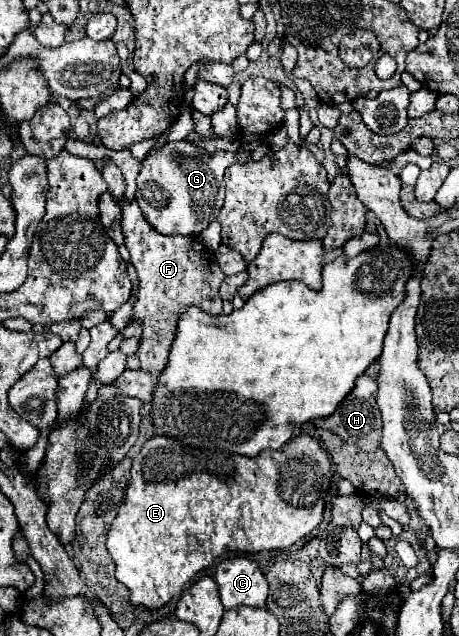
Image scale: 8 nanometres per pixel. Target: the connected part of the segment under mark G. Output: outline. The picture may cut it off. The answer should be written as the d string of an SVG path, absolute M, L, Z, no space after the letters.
M179 140L179 142L167 142L161 148L151 148L147 152L147 156L141 162L141 170L137 176L137 202L139 208L145 216L145 220L161 234L181 234L181 236L199 236L201 230L205 230L219 214L221 206L223 206L223 198L225 198L225 182L223 182L223 172L229 164L243 164L251 158L249 152L237 150L237 152L215 152L209 154L207 150L187 142L187 140Z

